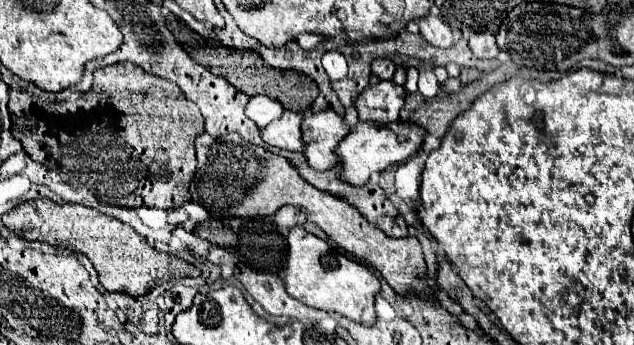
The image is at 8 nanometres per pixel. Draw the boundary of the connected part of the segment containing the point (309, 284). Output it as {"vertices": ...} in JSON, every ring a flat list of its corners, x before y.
{"vertices":[[303,226,289,232,289,256,285,268,285,288,289,296,307,306,337,312,357,324,375,324,375,296,381,292,379,278,361,262,339,254,327,242,309,234]]}

